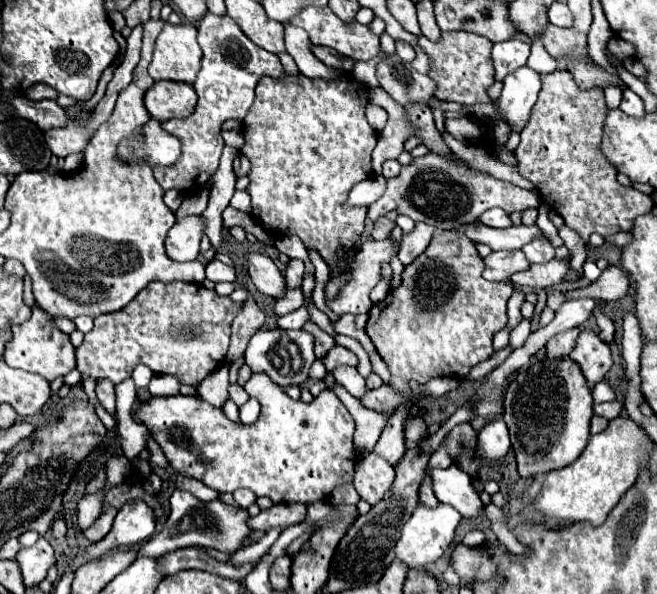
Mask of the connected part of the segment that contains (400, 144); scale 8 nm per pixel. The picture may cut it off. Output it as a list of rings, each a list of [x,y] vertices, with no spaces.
[[[368,89],[368,101],[384,107],[390,115],[390,127],[384,127],[378,145],[372,153],[372,169],[374,175],[382,175],[382,163],[388,159],[396,159],[404,151],[404,141],[410,137],[410,129],[402,117],[402,107],[392,101],[384,89]]]

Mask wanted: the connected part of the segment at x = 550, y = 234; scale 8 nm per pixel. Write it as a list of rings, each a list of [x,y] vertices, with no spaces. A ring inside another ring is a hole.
[[[546,205],[538,207],[538,217],[536,224],[542,230],[545,237],[552,243],[555,248],[562,246],[564,243],[558,236],[558,229],[549,219],[550,208]]]

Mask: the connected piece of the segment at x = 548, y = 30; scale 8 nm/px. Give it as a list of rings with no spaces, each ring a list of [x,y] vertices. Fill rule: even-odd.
[[[550,23],[540,33],[540,39],[542,39],[542,45],[546,47],[546,51],[554,59],[558,59],[558,53],[562,53],[562,49],[570,49],[570,45],[582,45],[582,49],[586,49],[586,35],[574,37],[574,33],[570,33],[570,29],[556,27]]]

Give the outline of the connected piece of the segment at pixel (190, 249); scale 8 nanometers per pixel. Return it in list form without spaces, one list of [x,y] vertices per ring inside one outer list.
[[[190,215],[178,219],[166,237],[166,253],[174,261],[194,261],[200,253],[200,241],[206,233],[206,219]]]

